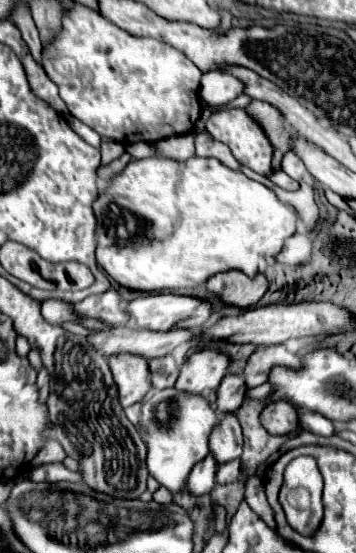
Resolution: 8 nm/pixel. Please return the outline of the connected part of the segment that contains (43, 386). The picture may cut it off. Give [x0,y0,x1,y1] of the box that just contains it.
[36,366,50,402]

